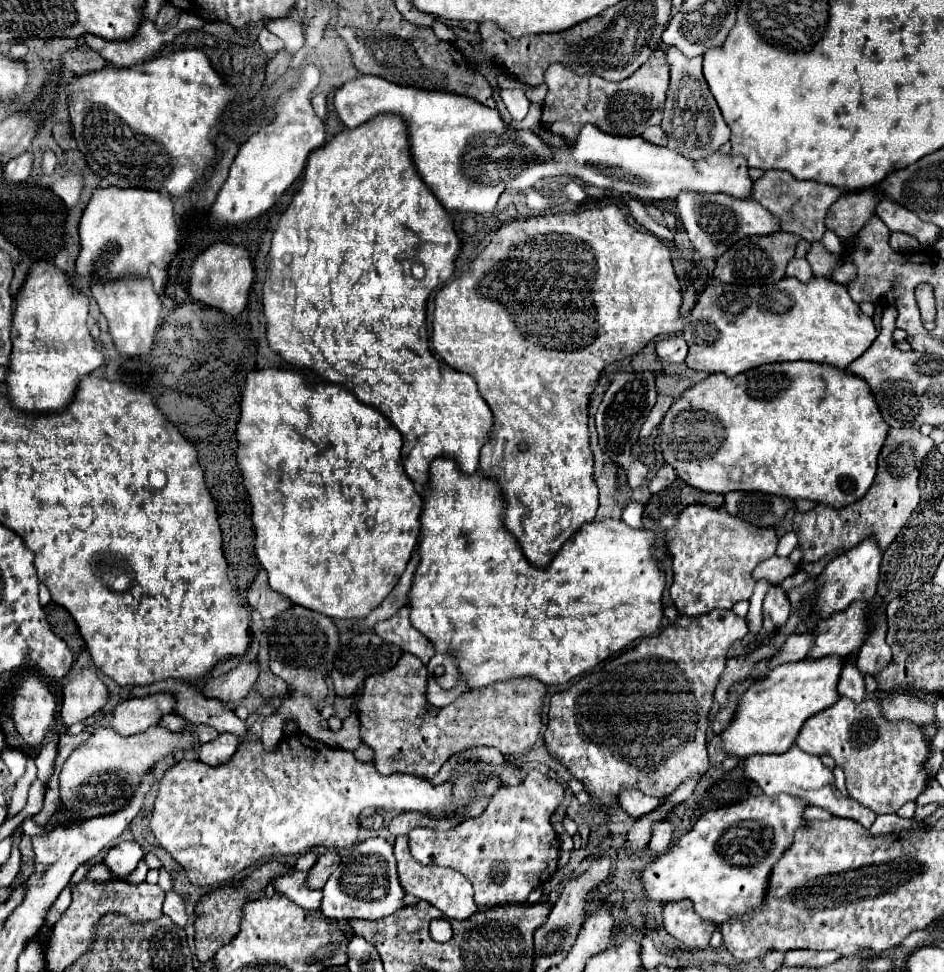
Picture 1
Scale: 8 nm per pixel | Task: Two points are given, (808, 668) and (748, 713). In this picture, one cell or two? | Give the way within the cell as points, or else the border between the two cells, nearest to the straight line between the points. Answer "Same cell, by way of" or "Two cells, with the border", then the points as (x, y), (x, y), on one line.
Same cell, by way of (777, 690), (766, 712)

